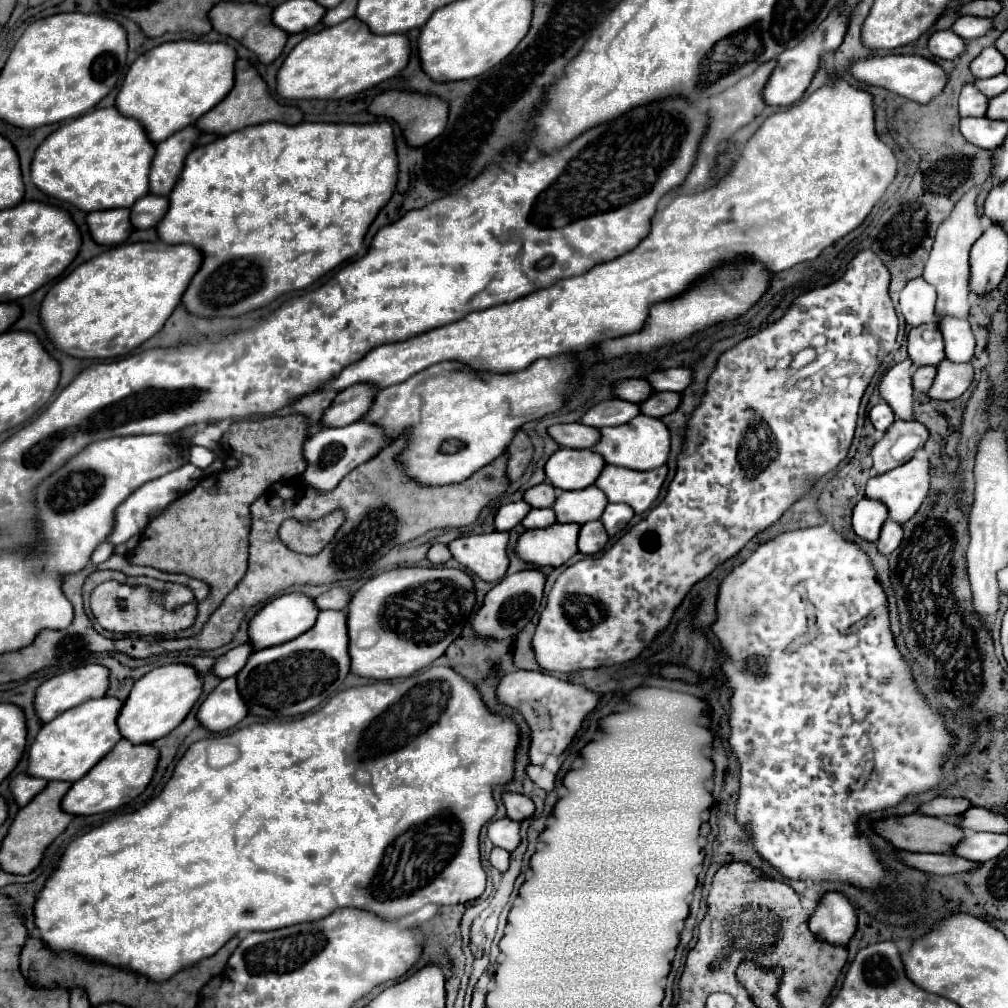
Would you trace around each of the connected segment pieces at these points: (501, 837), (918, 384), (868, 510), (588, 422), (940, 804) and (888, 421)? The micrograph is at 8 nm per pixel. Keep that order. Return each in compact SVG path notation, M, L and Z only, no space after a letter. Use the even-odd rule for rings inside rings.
M501 818L489 822L489 838L495 846L513 852L519 846L519 822L511 822L511 818Z
M921 366L913 374L913 388L927 392L931 386L931 378L935 378L935 366Z
M863 498L853 510L853 530L867 542L877 542L883 522L887 520L887 508L881 502Z
M601 400L599 404L591 406L581 418L579 422L585 426L595 426L595 428L605 428L605 426L619 426L629 422L631 418L639 416L639 406L633 402L625 402L625 400Z
M937 796L937 798L921 804L919 812L927 814L927 816L949 818L949 816L963 814L967 808L971 808L971 804L967 804L965 798L943 798L943 796Z
M879 402L877 406L873 406L871 412L869 412L869 418L871 418L873 426L875 426L877 430L881 430L881 432L885 432L885 430L895 422L895 414L893 414L893 410L889 408L887 402Z

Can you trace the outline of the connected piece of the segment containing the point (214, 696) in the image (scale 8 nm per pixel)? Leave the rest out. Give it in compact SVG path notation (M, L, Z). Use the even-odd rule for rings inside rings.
M235 678L221 680L197 710L199 724L209 732L225 732L237 726L245 716L247 706L237 692Z

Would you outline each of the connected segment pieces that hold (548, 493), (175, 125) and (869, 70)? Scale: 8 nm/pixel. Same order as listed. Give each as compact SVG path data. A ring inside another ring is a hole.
M547 482L537 484L529 490L525 490L523 500L531 506L531 508L551 508L555 502L555 488Z
M179 40L161 44L141 54L129 68L115 108L127 118L135 118L153 144L163 142L177 130L197 122L199 116L219 104L233 88L235 50L223 42L205 44L193 40Z
M897 54L871 56L865 60L855 60L849 66L849 74L859 82L885 88L885 90L899 94L903 98L909 98L917 104L927 104L935 94L939 94L939 90L943 90L943 86L947 82L943 68L937 66L935 62L921 58L921 56L897 56Z

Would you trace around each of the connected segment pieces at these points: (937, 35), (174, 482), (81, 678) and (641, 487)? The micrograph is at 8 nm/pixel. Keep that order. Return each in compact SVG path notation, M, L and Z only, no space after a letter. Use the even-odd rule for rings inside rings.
M951 30L933 32L929 42L927 42L927 48L933 56L939 56L939 58L945 58L945 60L955 60L963 52L965 40L961 40Z
M183 464L181 468L173 470L173 472L167 472L147 484L143 484L141 488L137 488L125 502L121 502L115 510L115 524L113 524L113 530L107 538L109 544L113 546L119 546L119 544L125 544L131 536L139 536L143 534L145 526L165 510L165 506L169 506L171 502L175 502L177 498L181 498L185 492L193 490L193 486L197 484L197 478L199 478L199 470L193 466L193 464Z
M87 664L87 666L75 668L75 670L57 674L53 678L45 680L35 690L35 700L33 700L35 714L43 724L51 722L55 716L59 716L61 712L65 712L69 708L75 708L75 706L79 706L87 700L93 700L93 698L101 698L103 690L107 690L107 668L103 668L99 664Z
M605 466L599 478L595 480L595 486L599 486L605 492L609 502L625 502L635 510L635 514L643 514L657 500L665 476L667 466L649 472Z

